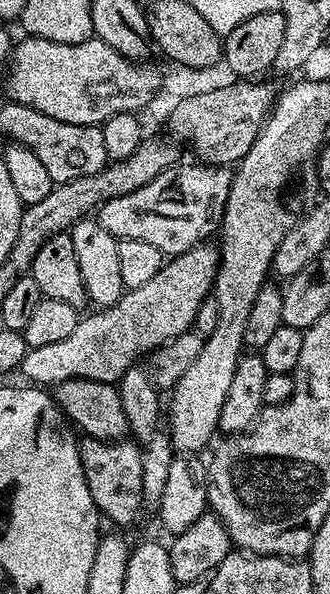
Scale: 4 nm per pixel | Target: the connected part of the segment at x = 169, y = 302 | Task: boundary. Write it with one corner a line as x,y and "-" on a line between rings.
200,244
184,254
174,255
164,261
161,272
157,272
149,284
126,291
115,305
96,309
88,318
87,315
80,317
77,328
73,328
65,340
28,349
18,373
39,388
54,388
74,378
118,383
123,373
140,361
143,353
166,346
171,339
181,337
194,327
197,308
212,293
215,273
219,270
216,247
207,245
211,244

